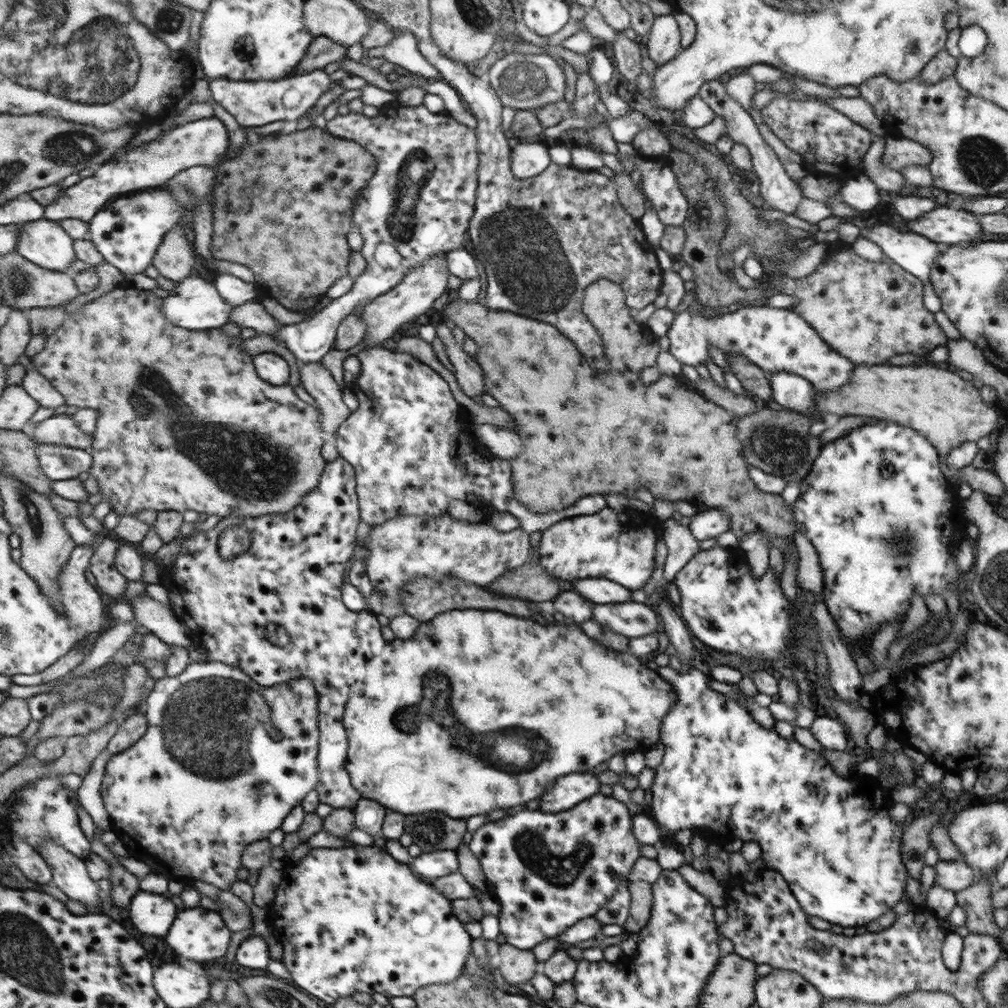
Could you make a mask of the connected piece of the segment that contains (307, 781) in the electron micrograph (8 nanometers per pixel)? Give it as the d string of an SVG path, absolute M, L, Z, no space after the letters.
M220 661L192 662L182 674L175 677L166 676L158 680L147 698L146 715L149 718L149 734L124 753L112 755L102 785L105 805L116 824L116 831L129 844L128 850L131 856L157 866L162 874L176 881L192 883L203 880L222 890L230 891L240 880L238 870L245 866L243 856L249 850L249 846L270 838L274 830L282 829L285 820L294 809L302 805L306 797L316 790L321 782L320 700L318 698L320 696L314 682L306 678L292 680L286 686L265 687L240 667Z

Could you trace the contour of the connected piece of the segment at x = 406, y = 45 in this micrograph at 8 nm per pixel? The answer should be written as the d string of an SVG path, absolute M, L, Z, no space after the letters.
M410 31L398 32L398 36L388 45L366 50L370 58L384 58L418 75L421 79L437 80L441 74L422 56L417 42Z

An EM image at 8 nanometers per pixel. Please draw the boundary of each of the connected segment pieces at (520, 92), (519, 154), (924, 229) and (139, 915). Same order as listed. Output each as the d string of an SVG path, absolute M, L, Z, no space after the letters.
M511 52L494 62L485 76L504 106L518 112L541 109L548 104L564 100L566 76L553 56L546 54L524 55Z
M544 142L520 143L510 151L513 173L519 179L535 180L551 163Z
M938 205L916 220L906 220L906 223L912 233L950 245L972 242L982 232L974 214L966 209L955 210L952 206Z
M140 891L130 906L130 917L134 926L146 938L166 938L178 920L181 909L165 894Z

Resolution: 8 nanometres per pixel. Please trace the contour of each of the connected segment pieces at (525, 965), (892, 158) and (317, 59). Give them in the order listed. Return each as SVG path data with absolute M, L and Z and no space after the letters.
M506 943L500 946L499 955L498 970L507 982L525 983L536 975L536 956L531 950L520 950Z
M893 134L884 137L885 152L881 158L881 164L890 170L901 170L903 166L909 164L919 164L928 166L933 159L928 148L924 148L918 142L910 142L904 138L898 138Z
M324 36L317 38L314 45L310 47L305 62L291 76L311 73L315 70L326 68L332 62L345 60L348 49L346 46L338 44L336 40L332 40L332 38Z

